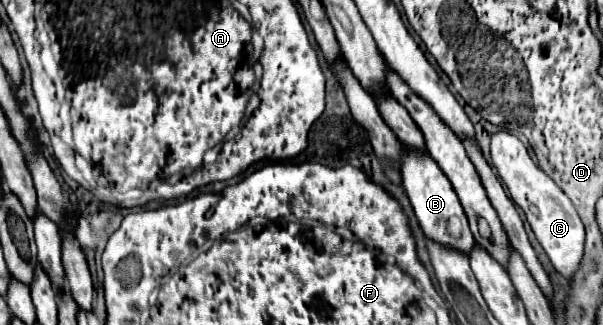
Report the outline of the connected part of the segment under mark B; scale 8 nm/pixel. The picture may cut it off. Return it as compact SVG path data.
M404 145L404 151L408 151L408 155L404 157L404 171L400 171L402 185L410 197L412 211L414 211L422 231L426 233L426 237L430 237L442 245L452 245L452 247L458 247L464 253L468 253L474 245L474 237L470 233L466 215L462 211L462 205L458 201L448 177L440 171L436 161L428 153L416 151L414 147L408 147L408 145Z

